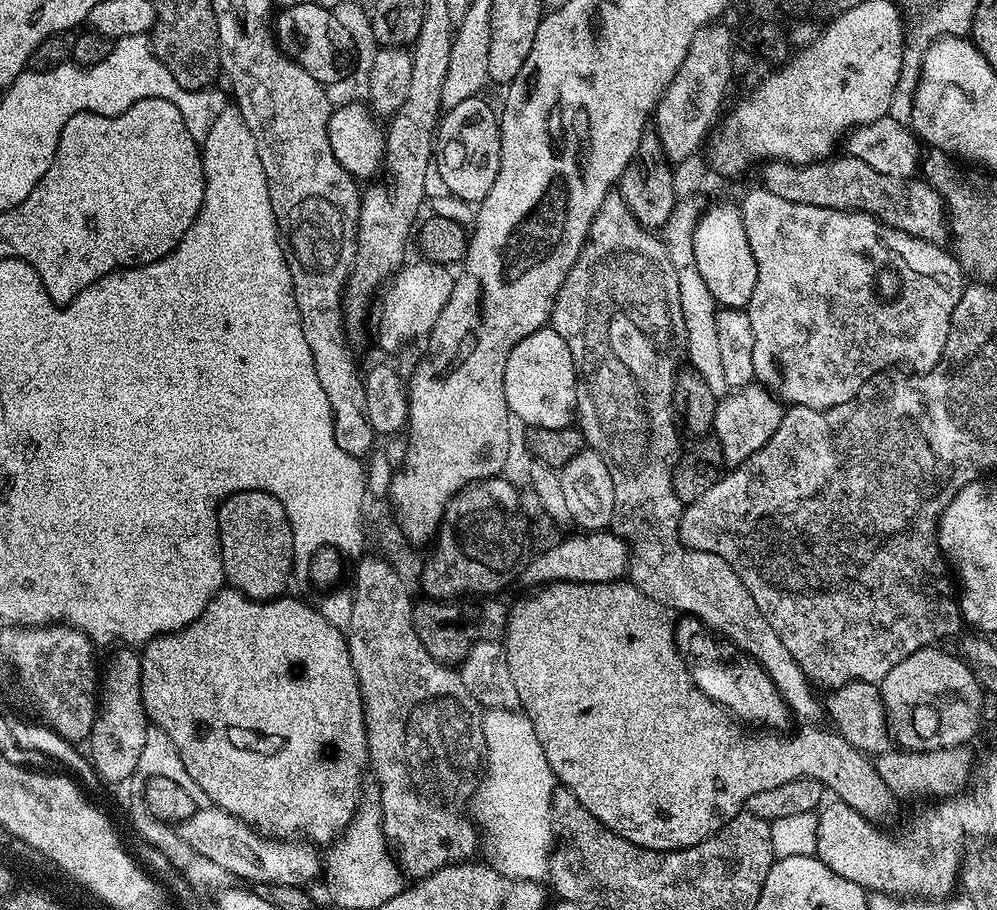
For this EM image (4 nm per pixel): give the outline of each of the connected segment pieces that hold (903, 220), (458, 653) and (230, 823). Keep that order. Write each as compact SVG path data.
M840 155L818 160L814 164L787 164L785 160L769 160L763 165L762 187L767 192L778 194L778 198L786 198L795 204L837 208L843 212L865 212L867 216L875 216L881 224L887 224L897 233L922 238L931 244L943 245L949 239L950 229L946 223L944 199L927 180L880 174L858 158Z
M420 598L412 605L412 625L428 653L438 662L449 666L459 665L468 651L483 640L500 640L508 629L509 605L500 598L484 598L481 604L448 602Z
M209 806L197 808L190 818L179 821L178 831L183 841L192 846L217 866L222 866L229 877L257 884L298 884L308 886L312 879L322 872L322 856L315 847L296 840L277 840L256 831L251 824L240 820L226 810Z

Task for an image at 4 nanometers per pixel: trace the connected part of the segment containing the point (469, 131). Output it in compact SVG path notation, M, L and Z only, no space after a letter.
M483 97L463 99L446 117L438 128L438 168L443 184L458 198L480 203L494 184L501 164L501 130L499 115Z

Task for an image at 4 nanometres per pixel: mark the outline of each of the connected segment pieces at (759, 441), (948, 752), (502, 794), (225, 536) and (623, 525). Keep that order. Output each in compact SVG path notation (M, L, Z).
M753 382L729 391L717 403L712 423L714 439L722 446L725 465L744 464L746 458L750 458L750 454L762 450L762 446L770 442L774 430L778 430L785 411L785 405L769 389L759 383Z
M971 747L943 748L937 752L909 752L907 750L889 750L879 753L874 763L882 782L890 786L897 797L932 796L928 798L951 798L965 791L974 772Z
M490 708L484 712L482 730L486 738L484 755L486 771L477 783L476 793L472 795L470 815L477 825L486 833L486 840L492 843L490 863L511 880L534 880L544 882L548 877L548 859L552 853L554 837L552 835L552 792L558 787L556 775L546 762L542 742L534 734L530 718L520 710L498 710Z
M240 491L228 496L216 512L219 528L220 553L224 579L229 587L252 600L272 600L287 591L289 578L294 572L293 532L288 522L285 507L278 498L266 491Z
M622 195L607 196L600 207L588 231L588 241L578 254L578 262L574 262L570 274L566 274L566 282L562 282L558 290L550 327L562 334L573 355L578 427L584 433L587 447L594 449L602 462L606 462L610 482L614 482L614 514L610 528L628 545L627 575L631 583L642 590L642 594L671 608L673 613L696 617L704 628L752 656L773 680L778 694L797 721L819 721L816 719L822 716L822 706L812 694L814 688L808 675L794 662L794 654L786 650L782 638L774 634L774 626L766 622L762 610L758 610L758 602L750 598L750 590L746 590L730 562L718 554L688 548L680 541L682 505L674 492L672 473L676 471L682 447L672 399L676 377L682 368L680 359L685 359L688 350L686 321L682 316L677 275L666 245L659 235L642 227L634 214L630 214Z

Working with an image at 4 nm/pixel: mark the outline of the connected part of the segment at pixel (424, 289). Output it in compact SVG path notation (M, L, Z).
M422 262L420 266L407 265L397 271L383 293L384 302L378 322L378 342L382 349L394 352L404 344L416 339L423 339L432 331L434 322L441 316L442 307L449 301L450 290L453 289L454 276L445 265L430 265Z

